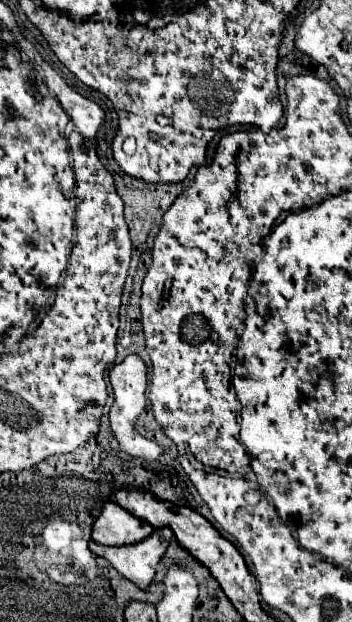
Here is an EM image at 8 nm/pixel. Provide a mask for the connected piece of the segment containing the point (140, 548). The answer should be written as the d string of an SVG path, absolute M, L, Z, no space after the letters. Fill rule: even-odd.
M158 528L142 542L126 546L102 546L92 540L90 550L106 558L124 578L132 580L136 586L148 588L170 540L174 540L174 532L170 528Z

